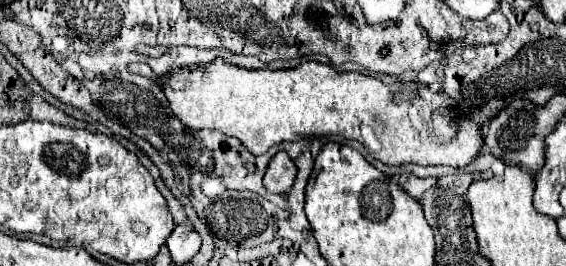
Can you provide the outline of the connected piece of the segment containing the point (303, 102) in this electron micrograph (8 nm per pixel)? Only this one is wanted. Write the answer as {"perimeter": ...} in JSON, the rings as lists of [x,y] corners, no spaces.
{"perimeter":[[[216,60],[210,66],[202,66],[198,70],[180,70],[172,74],[162,76],[162,90],[168,98],[168,104],[174,112],[174,116],[192,130],[218,130],[222,134],[230,134],[238,138],[254,156],[260,156],[268,152],[270,146],[280,142],[296,142],[300,138],[310,136],[330,136],[338,134],[348,140],[362,142],[360,131],[364,127],[370,127],[372,134],[378,136],[382,150],[372,152],[372,156],[386,166],[398,166],[398,164],[454,164],[456,168],[462,168],[472,162],[480,154],[482,148],[482,132],[476,132],[474,138],[468,138],[468,144],[456,144],[454,146],[442,146],[436,144],[430,136],[432,130],[432,116],[440,114],[444,106],[448,106],[448,98],[444,100],[444,94],[432,94],[426,86],[414,84],[414,82],[394,82],[384,84],[374,76],[366,76],[360,72],[336,72],[328,64],[320,62],[302,62],[296,68],[290,70],[246,70],[232,64],[226,64],[222,60]]]}

